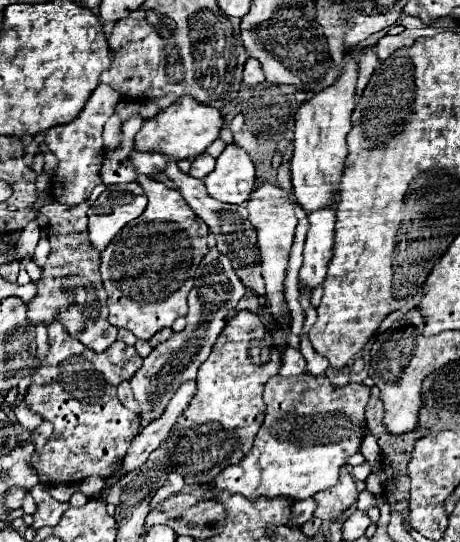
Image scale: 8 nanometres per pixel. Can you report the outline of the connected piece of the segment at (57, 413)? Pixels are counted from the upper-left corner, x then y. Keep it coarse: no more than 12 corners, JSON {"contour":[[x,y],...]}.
{"contour":[[56,322],[24,402],[54,432],[44,486],[106,478],[138,416],[116,388],[142,358]]}

